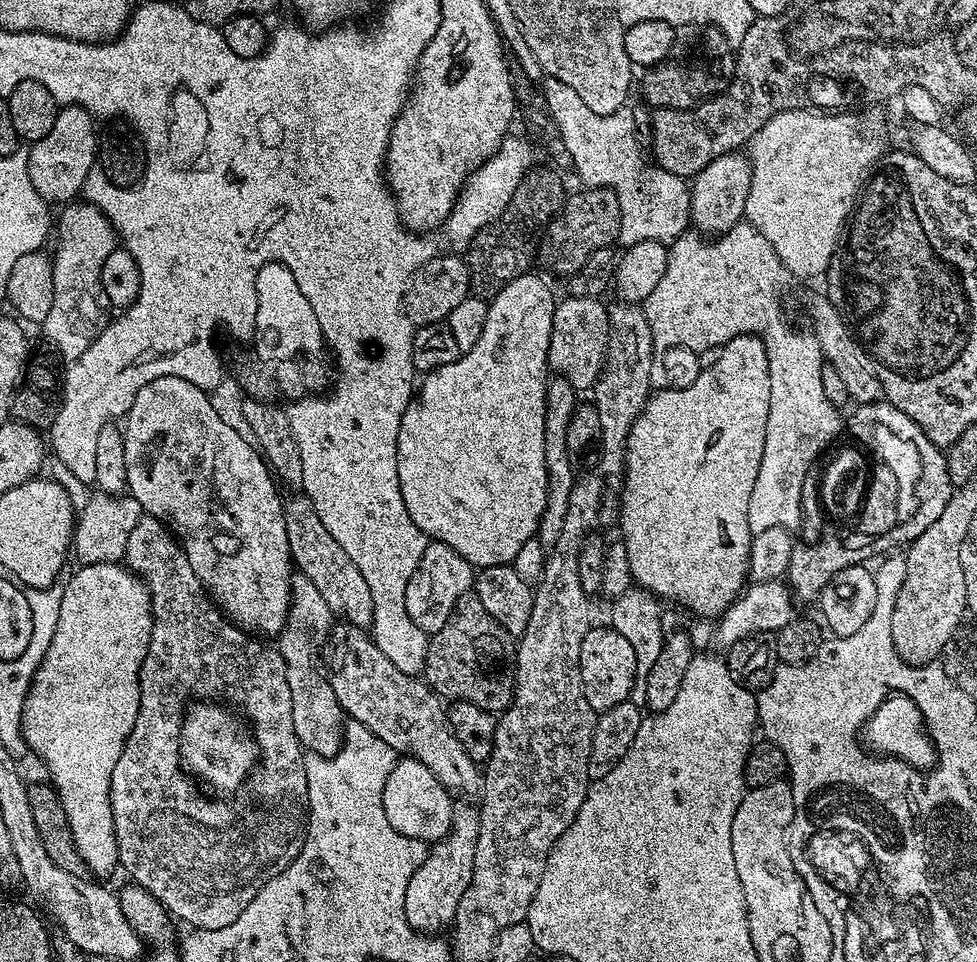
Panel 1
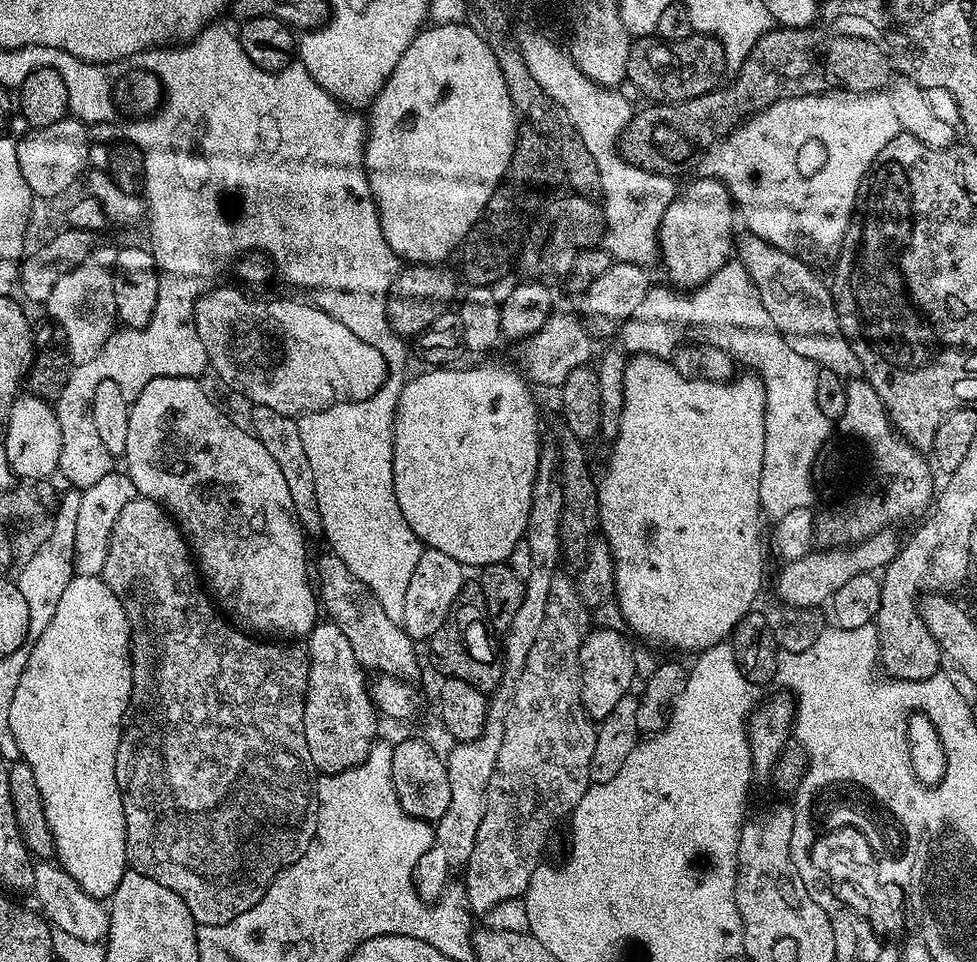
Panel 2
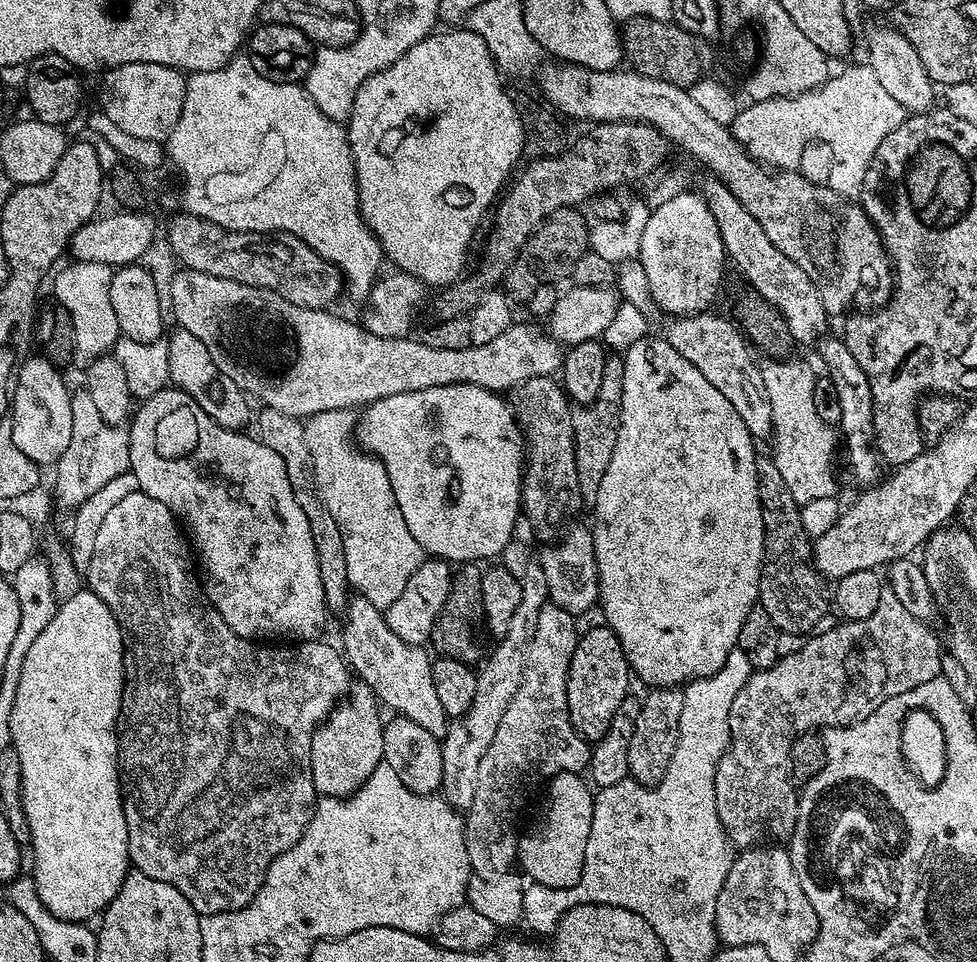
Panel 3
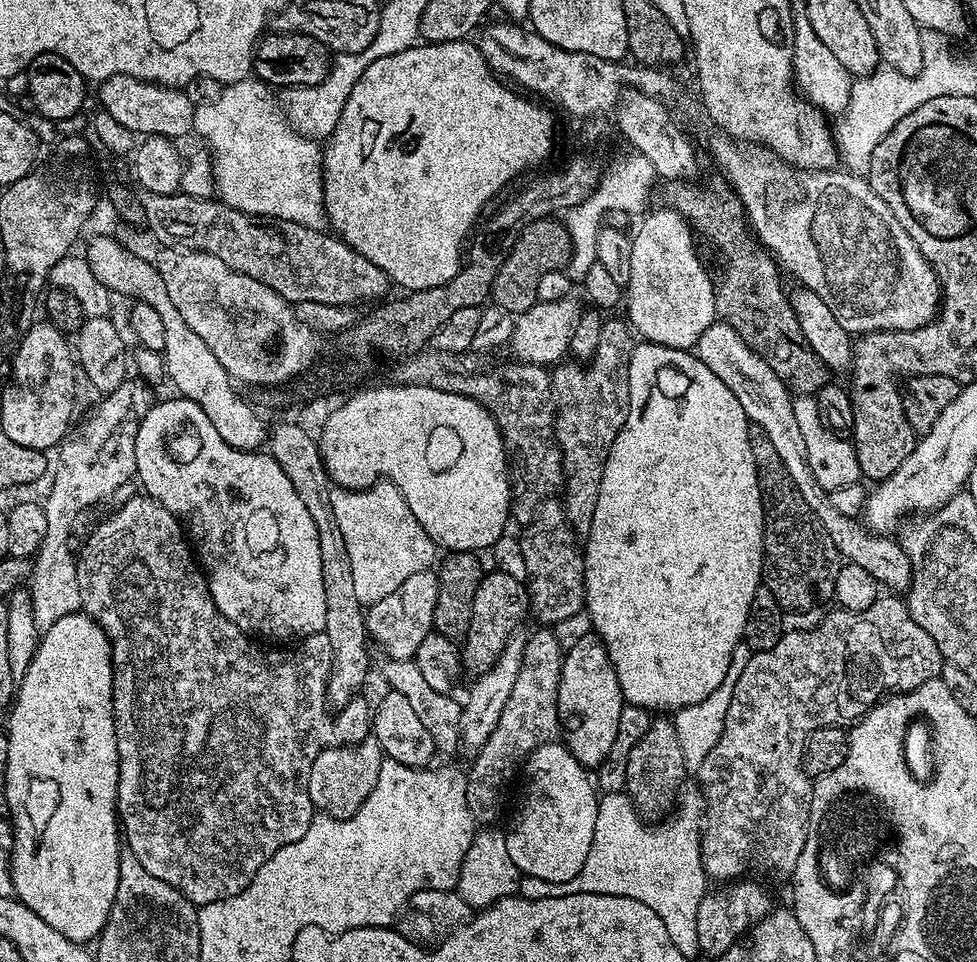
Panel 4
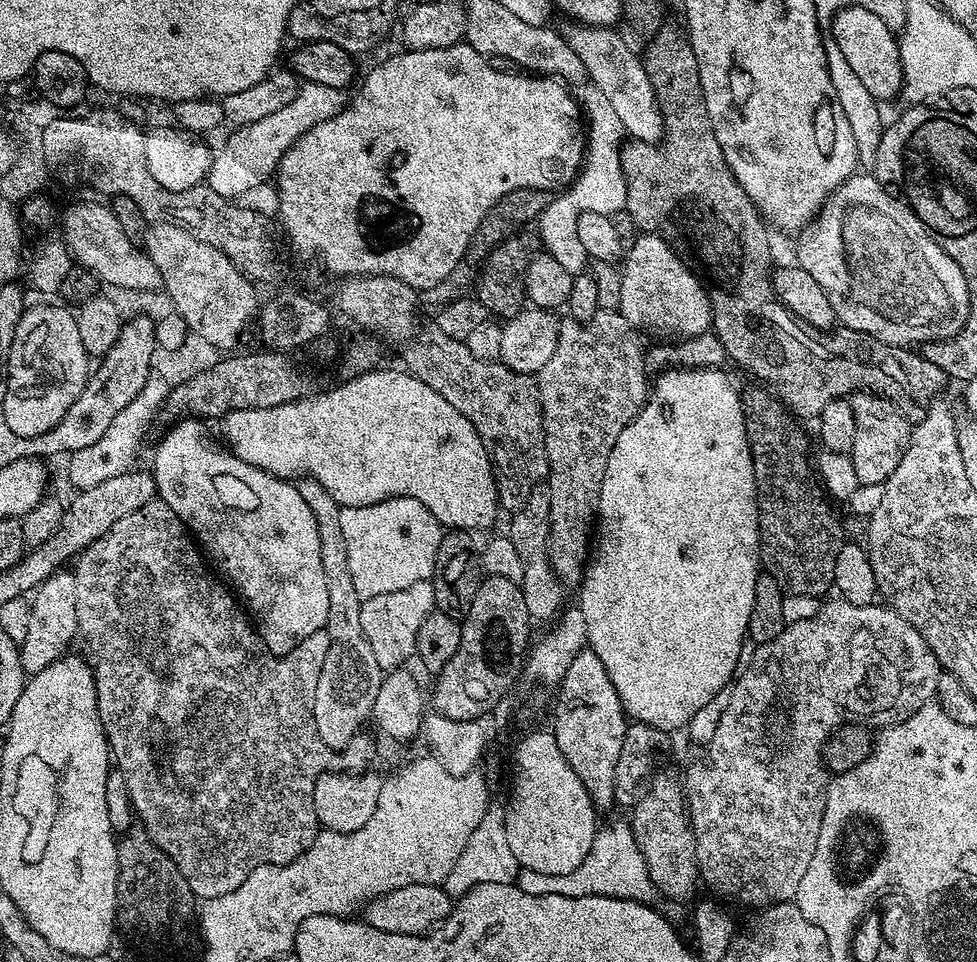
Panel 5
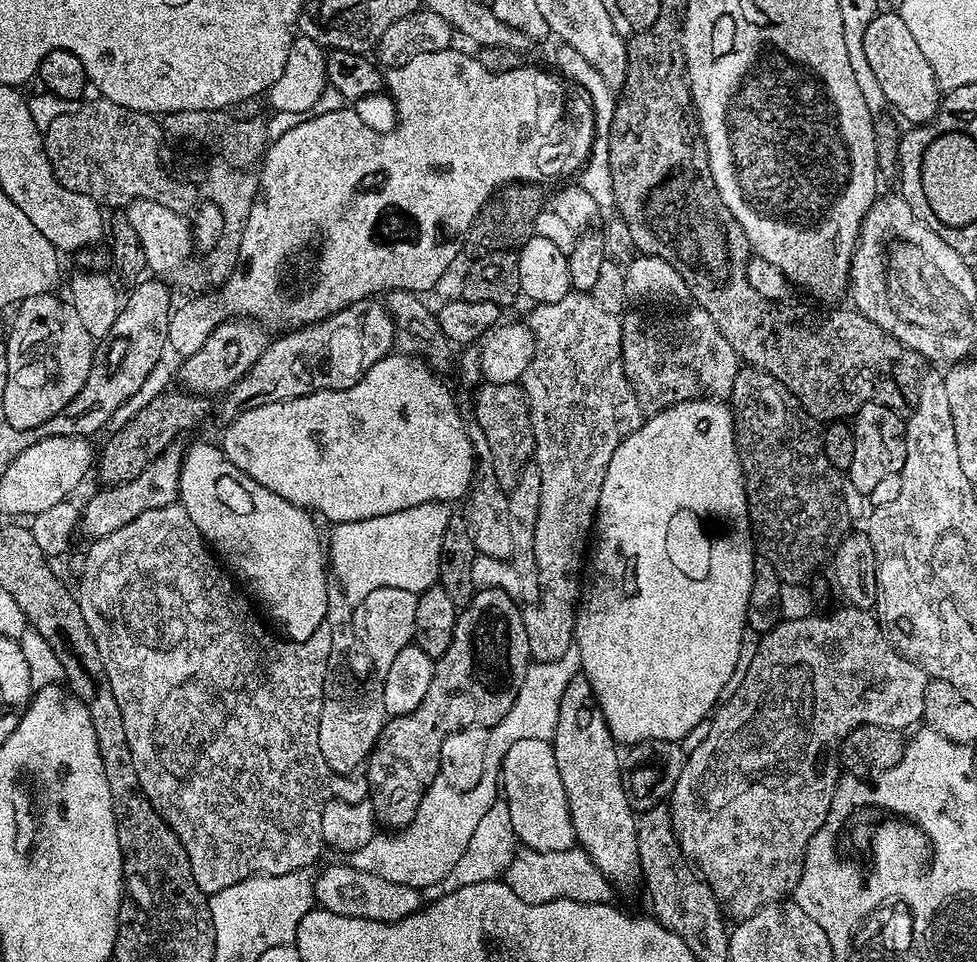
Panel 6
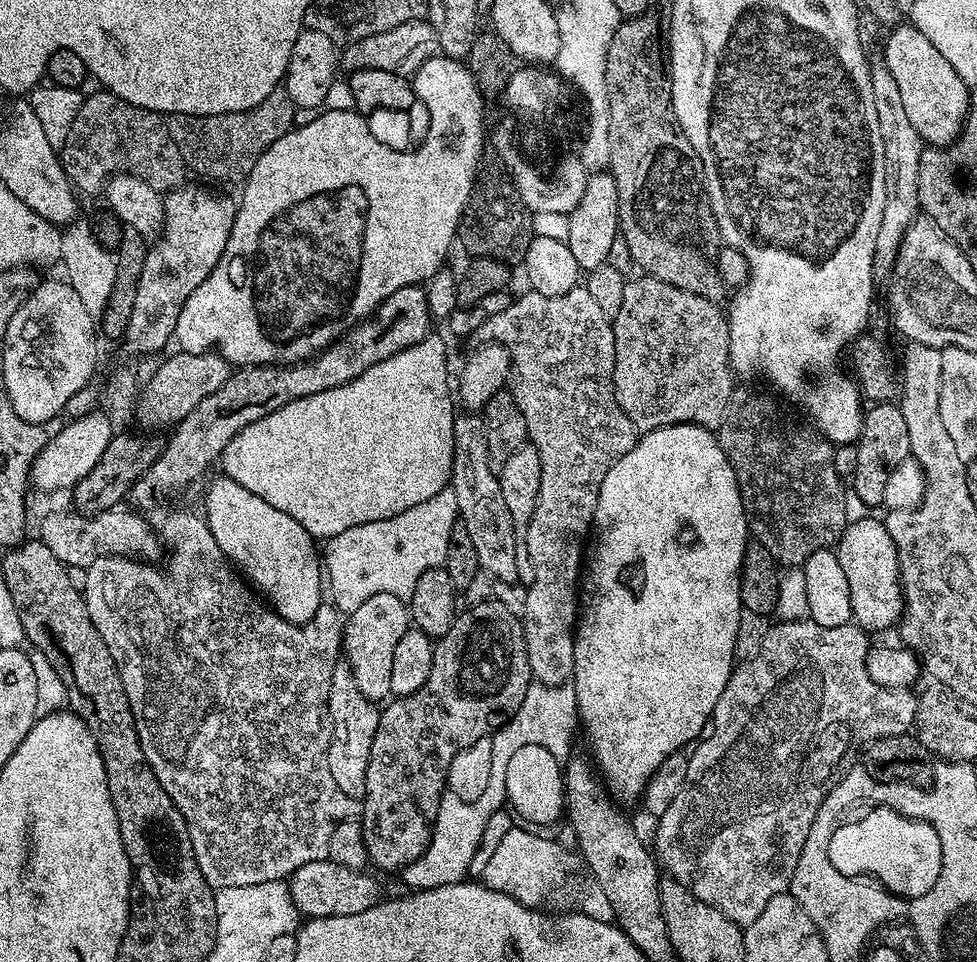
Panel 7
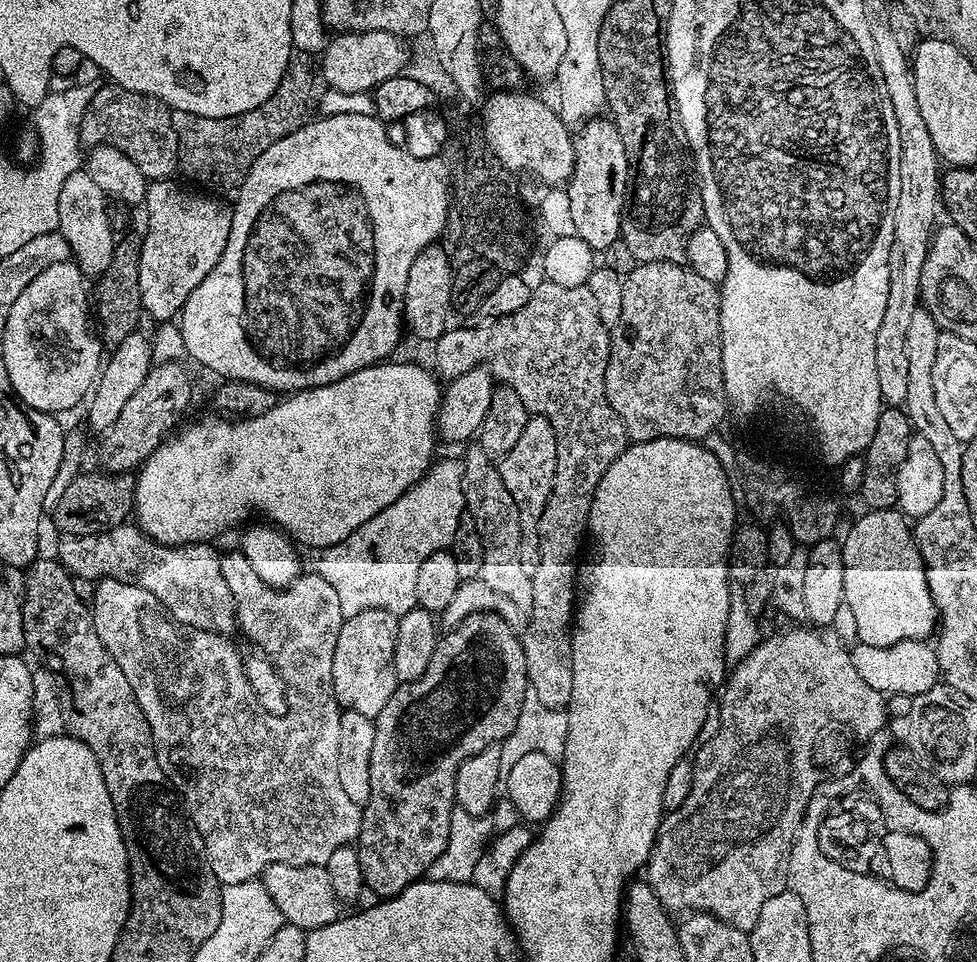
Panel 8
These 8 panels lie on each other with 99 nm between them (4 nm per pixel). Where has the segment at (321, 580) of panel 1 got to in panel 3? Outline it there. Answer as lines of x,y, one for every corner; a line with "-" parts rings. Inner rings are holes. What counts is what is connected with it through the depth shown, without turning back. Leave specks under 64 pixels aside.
353,595
347,608
342,613
344,619
344,644
342,652
346,657
349,669
356,672
361,681
376,695
377,701
385,709
396,708
399,715
410,722
418,722
422,730
430,730
437,738
448,733
450,717
442,708
442,703
434,690
434,679
431,678
432,660
429,649
419,644
407,644
390,630
384,621
384,614
364,596

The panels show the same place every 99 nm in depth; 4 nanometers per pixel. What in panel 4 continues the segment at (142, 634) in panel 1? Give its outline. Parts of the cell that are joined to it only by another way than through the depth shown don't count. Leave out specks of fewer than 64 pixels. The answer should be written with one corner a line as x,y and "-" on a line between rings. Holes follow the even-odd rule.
83,611
70,614
66,618
58,618
54,626
43,629
40,646
37,648
24,679
19,681
10,705
8,716
8,761
6,762
6,802
8,816
12,820
12,881
14,882
16,899
27,908
34,910
46,926
54,926
58,934
68,940
77,942
95,941
100,931
106,926
110,910
118,894
118,866
122,851
122,825
116,811
116,791
120,775
118,774
118,742
116,741
116,719
112,717
112,647
98,622
85,616

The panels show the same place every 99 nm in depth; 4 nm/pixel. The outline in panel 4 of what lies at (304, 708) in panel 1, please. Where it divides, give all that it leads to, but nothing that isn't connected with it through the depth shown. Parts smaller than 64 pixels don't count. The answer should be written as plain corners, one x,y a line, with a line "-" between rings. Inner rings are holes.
374,738
363,740
361,744
345,744
341,748
323,748
318,758
314,758
308,779
313,809
339,820
350,818
362,802
370,798
370,790
374,790
374,782
378,782
378,770
382,770
384,759
384,751

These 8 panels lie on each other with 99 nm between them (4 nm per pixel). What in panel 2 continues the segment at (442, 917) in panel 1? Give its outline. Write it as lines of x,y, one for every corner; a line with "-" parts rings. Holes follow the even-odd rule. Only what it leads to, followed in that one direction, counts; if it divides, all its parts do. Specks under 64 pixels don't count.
501,683
495,689
488,706
485,728
480,737
472,741
453,743
452,753
446,756
448,777
450,778
450,806
446,814
435,821
434,835
430,850
422,854
416,863
414,883
416,891
425,901
432,902
449,887
452,871
463,869
474,850
474,838
478,838
478,826
482,826
482,814
486,814
486,790
490,786
490,774
494,774
494,762
498,762
498,749
502,746
504,713
508,710
508,700
512,697
512,684

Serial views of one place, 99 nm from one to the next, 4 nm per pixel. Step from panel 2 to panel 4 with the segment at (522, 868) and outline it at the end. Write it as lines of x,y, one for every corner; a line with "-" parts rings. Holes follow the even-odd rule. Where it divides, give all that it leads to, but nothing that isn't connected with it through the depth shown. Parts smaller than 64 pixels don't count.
540,626
537,629
536,633
528,636
518,679
514,681
514,690
510,690
510,702
506,702
506,710
502,710
502,718
498,718
494,734
490,734
480,751
475,753
473,760
476,761
472,769
466,772
466,802
470,806
473,821
480,826
496,824
500,807
507,802
508,791
516,776
518,780
524,761
538,746
553,743
561,731
558,686
565,649
551,627

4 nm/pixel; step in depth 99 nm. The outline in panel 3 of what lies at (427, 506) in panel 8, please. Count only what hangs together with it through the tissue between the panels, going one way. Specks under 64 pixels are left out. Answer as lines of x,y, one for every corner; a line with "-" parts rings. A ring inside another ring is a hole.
350,408
326,410
307,417
304,425
306,446
314,462
318,494
326,510
334,514
334,522
338,522
338,530
342,530
342,546
346,546
348,583
354,586
359,595
374,602
377,608
383,610
390,607
394,598
398,598
398,594
402,594
406,582
410,582
410,574
414,574
414,570
422,566
426,553
422,546
418,546
418,538
414,538
410,526
406,526
406,518
394,498
394,490
386,466
357,445
354,435
357,423
357,413

